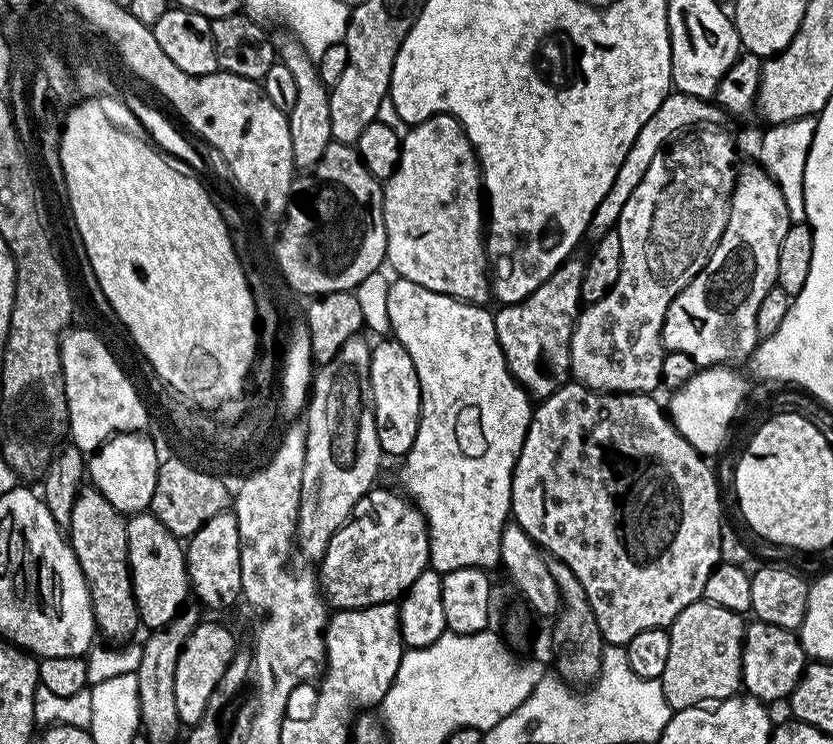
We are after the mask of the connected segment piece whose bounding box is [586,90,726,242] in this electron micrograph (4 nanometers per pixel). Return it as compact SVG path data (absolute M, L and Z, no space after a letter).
M675 90L669 92L662 102L662 106L658 106L658 110L654 110L654 114L650 114L650 122L646 122L646 126L642 126L642 130L638 130L638 138L634 138L634 146L630 146L630 150L626 150L626 158L622 158L622 166L618 166L614 186L608 191L606 198L602 198L602 202L598 202L598 210L594 210L594 214L590 218L586 233L587 239L592 242L601 240L606 233L615 229L618 218L622 214L622 206L626 206L626 198L630 198L630 194L634 194L638 182L642 182L642 174L646 174L646 170L650 170L650 162L654 162L654 158L664 151L669 141L701 126L723 125L724 119L726 119L725 113L715 103Z

